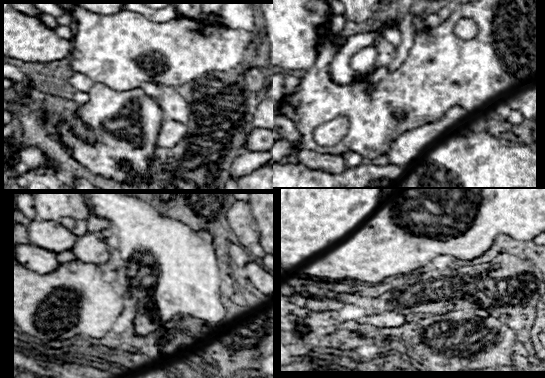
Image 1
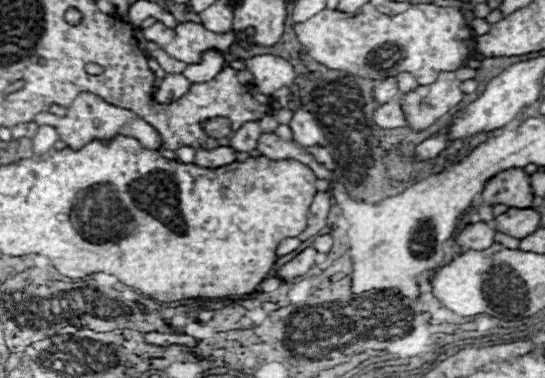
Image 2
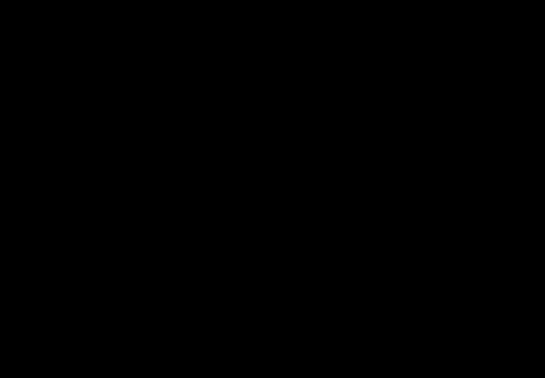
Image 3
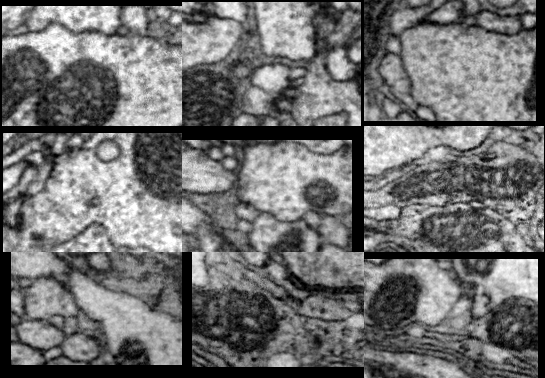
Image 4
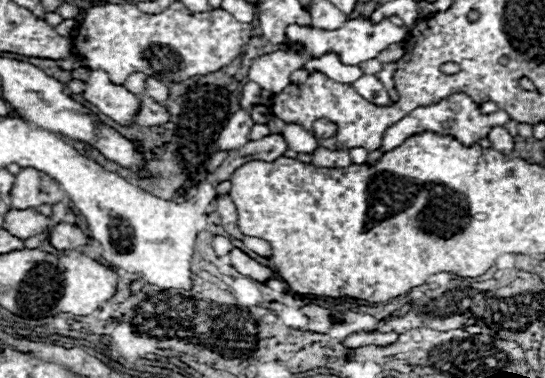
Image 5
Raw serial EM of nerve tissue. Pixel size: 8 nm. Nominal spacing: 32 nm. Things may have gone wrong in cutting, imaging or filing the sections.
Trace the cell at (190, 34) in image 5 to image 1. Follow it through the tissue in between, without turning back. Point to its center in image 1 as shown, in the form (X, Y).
(121, 51)

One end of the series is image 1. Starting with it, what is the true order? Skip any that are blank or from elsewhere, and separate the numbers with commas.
1, 4, 2, 5

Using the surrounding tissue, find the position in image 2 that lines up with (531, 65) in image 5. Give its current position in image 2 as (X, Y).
(13, 65)

